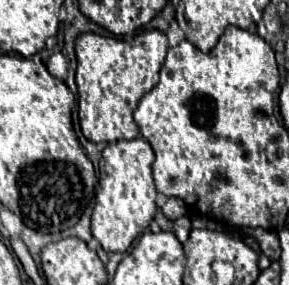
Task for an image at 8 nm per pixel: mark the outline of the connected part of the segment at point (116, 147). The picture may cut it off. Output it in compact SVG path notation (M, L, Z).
M144 138L112 142L102 150L100 176L95 189L92 236L106 252L126 252L156 214L156 188L152 180L154 152Z

